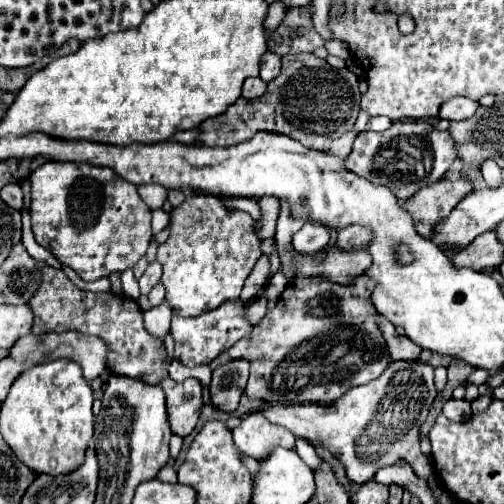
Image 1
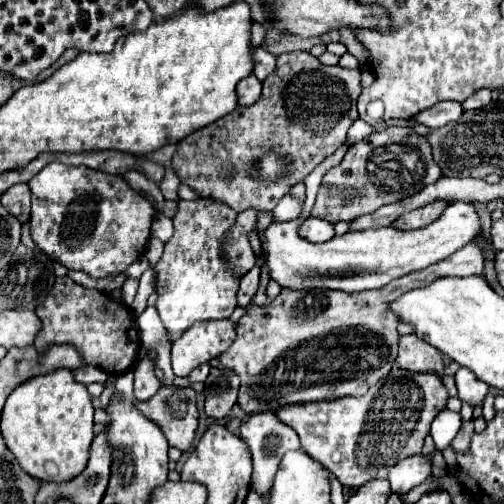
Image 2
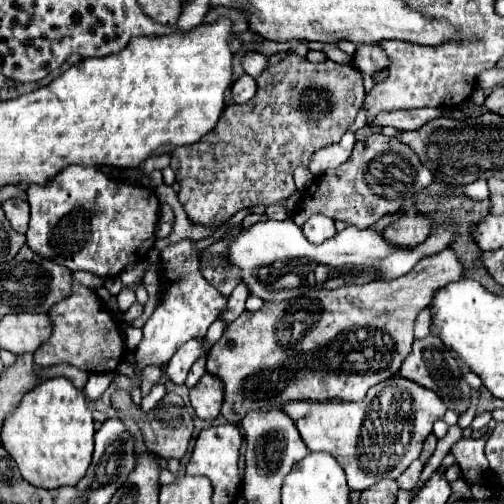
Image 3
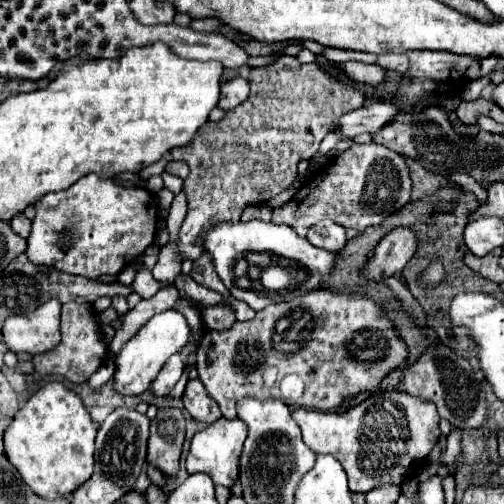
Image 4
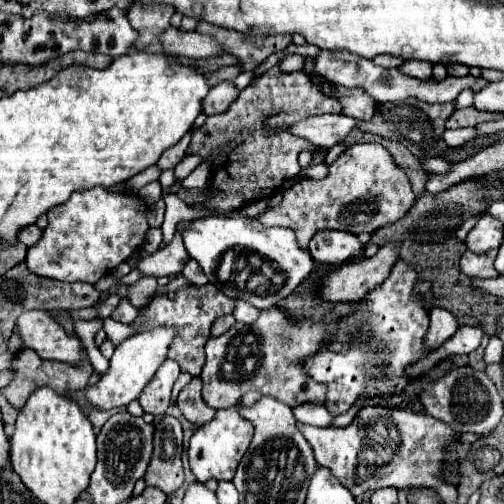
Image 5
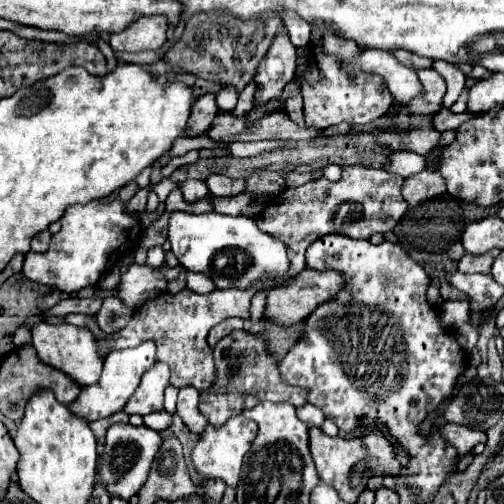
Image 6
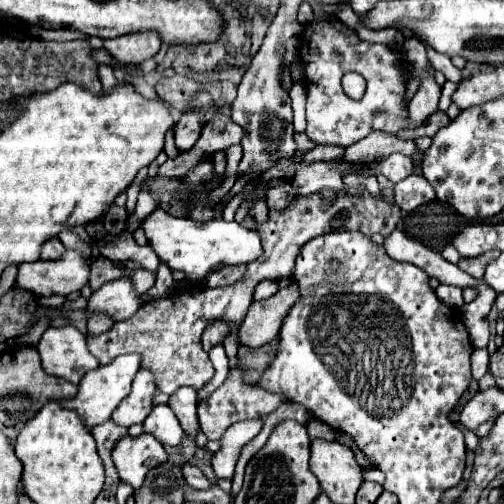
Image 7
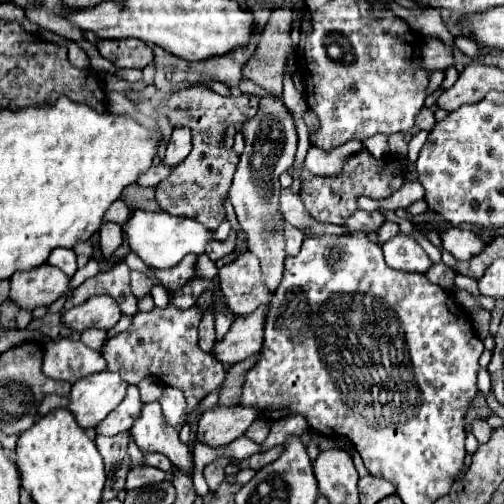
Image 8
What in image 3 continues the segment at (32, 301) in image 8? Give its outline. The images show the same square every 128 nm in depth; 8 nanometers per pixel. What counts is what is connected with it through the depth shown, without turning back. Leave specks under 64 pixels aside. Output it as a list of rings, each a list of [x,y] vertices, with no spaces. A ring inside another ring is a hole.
[[[70,166],[62,170],[52,182],[46,186],[30,186],[28,188],[30,202],[30,228],[26,232],[28,248],[42,258],[48,258],[56,264],[62,264],[76,270],[88,270],[96,276],[110,278],[118,276],[128,264],[142,262],[148,256],[150,246],[156,242],[156,222],[158,222],[158,198],[152,188],[132,186],[124,182],[116,182],[102,174],[98,168],[86,166]]]

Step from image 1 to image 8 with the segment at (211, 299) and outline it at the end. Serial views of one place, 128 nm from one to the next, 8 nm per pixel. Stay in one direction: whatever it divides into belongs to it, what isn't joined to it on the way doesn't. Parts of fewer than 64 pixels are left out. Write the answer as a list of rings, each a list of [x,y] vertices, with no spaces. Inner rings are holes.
[[[106,370],[106,372],[100,372],[100,374],[92,374],[92,376],[80,378],[80,380],[72,386],[72,390],[70,390],[68,396],[48,394],[48,396],[42,400],[38,414],[44,416],[44,414],[48,414],[48,412],[52,412],[52,410],[56,410],[56,408],[66,408],[66,410],[72,412],[72,416],[76,418],[78,426],[84,428],[84,430],[88,430],[88,428],[94,428],[100,420],[104,420],[104,418],[120,404],[120,400],[122,400],[124,394],[126,394],[126,388],[128,388],[128,384],[126,384],[116,372],[108,372],[108,370]]]

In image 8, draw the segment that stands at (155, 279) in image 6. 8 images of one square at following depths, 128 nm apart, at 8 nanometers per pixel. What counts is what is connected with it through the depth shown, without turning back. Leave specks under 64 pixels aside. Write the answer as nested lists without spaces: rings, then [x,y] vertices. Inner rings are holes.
[[[92,296],[84,304],[64,310],[62,324],[76,332],[84,332],[86,328],[110,330],[118,322],[118,318],[120,308],[110,296]]]

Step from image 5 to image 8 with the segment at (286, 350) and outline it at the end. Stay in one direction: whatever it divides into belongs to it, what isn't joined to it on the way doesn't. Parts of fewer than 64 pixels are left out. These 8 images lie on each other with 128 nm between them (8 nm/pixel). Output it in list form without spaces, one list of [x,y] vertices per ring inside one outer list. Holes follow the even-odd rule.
[[[214,406],[200,418],[196,438],[198,442],[212,448],[226,446],[236,438],[240,438],[248,430],[248,426],[256,420],[256,416],[258,416],[258,410],[252,410],[252,408]]]

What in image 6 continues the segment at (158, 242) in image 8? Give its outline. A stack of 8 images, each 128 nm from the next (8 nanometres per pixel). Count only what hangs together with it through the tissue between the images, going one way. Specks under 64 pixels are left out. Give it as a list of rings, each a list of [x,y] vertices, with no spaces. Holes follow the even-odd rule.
[[[165,178],[158,184],[152,187],[152,191],[156,192],[160,202],[165,204],[165,199],[167,199],[168,195],[176,188],[176,184],[174,184],[170,178]],[[170,212],[168,218],[168,232],[166,238],[170,240],[170,248],[174,256],[178,258],[180,266],[184,266],[190,272],[206,274],[216,282],[218,288],[246,288],[248,284],[256,282],[262,274],[270,274],[278,280],[278,286],[286,282],[288,272],[288,258],[286,248],[280,244],[280,240],[260,232],[256,228],[254,218],[246,216],[226,216],[218,212],[210,214],[186,214],[186,212]],[[222,254],[226,258],[226,266],[218,268],[216,258]],[[236,254],[246,254],[246,270],[236,270]]]

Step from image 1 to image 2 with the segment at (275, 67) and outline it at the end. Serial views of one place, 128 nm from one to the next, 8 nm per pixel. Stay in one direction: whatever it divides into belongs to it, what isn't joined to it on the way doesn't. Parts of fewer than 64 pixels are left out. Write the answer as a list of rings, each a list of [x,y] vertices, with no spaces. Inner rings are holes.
[[[256,48],[256,50],[252,52],[252,60],[254,60],[254,70],[252,70],[252,74],[254,74],[258,80],[264,80],[268,74],[274,72],[276,56],[272,56],[270,52],[266,52],[264,48]]]

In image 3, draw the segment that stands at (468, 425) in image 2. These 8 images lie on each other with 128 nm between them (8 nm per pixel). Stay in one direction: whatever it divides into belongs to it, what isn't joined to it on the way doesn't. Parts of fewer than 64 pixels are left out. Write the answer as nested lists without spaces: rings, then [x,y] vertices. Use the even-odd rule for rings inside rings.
[[[468,438],[468,440],[458,440],[450,450],[462,468],[464,478],[468,478],[470,482],[484,482],[490,474],[488,460],[484,456],[484,444],[486,438],[480,440]],[[416,460],[416,462],[412,462],[410,466],[408,466],[408,470],[396,480],[398,482],[398,486],[402,488],[402,490],[412,490],[414,486],[416,486],[416,482],[418,482],[418,478],[420,478],[420,472],[422,472],[422,468],[424,468],[424,464],[422,464],[422,460]]]

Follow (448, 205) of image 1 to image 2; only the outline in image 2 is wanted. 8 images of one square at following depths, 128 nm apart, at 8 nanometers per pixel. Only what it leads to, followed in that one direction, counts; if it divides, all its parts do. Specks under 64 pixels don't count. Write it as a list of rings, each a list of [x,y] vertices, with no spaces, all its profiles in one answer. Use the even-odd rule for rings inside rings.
[[[440,200],[438,202],[432,202],[432,204],[424,206],[424,208],[418,208],[418,210],[412,210],[408,214],[400,216],[398,220],[394,220],[392,226],[398,228],[398,230],[418,230],[418,228],[424,228],[424,226],[432,224],[434,220],[438,220],[446,206],[448,204],[446,202],[440,202]]]

